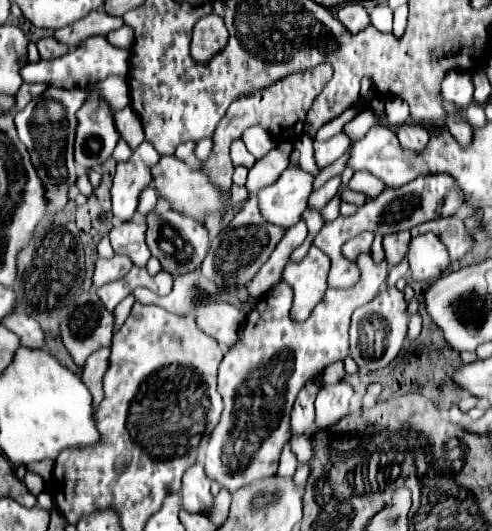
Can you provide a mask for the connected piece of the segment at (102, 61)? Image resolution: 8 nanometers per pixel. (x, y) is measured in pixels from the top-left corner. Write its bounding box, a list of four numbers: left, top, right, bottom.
[23,37,129,89]

